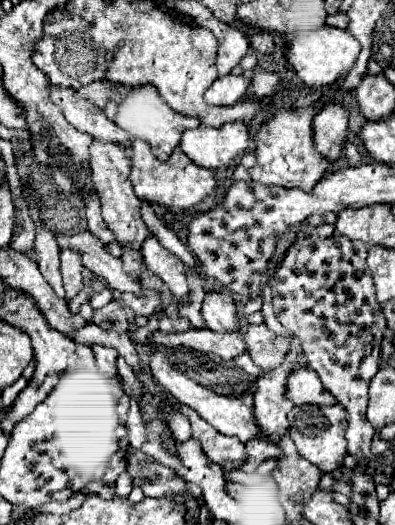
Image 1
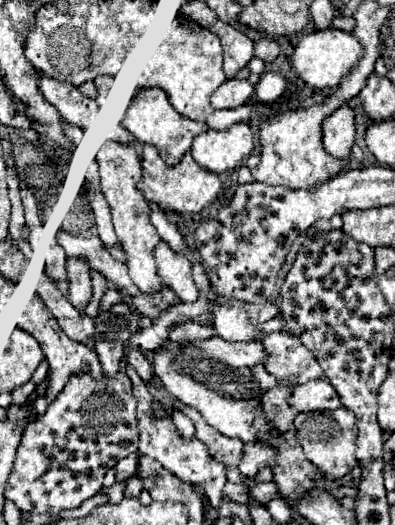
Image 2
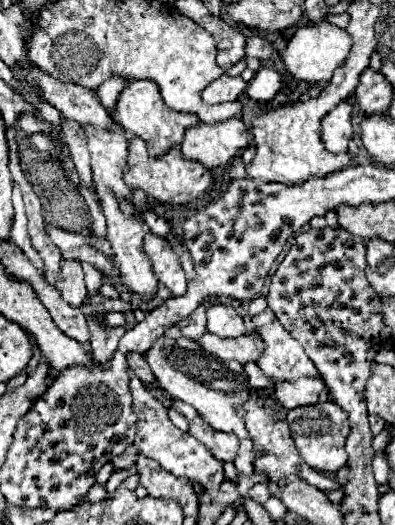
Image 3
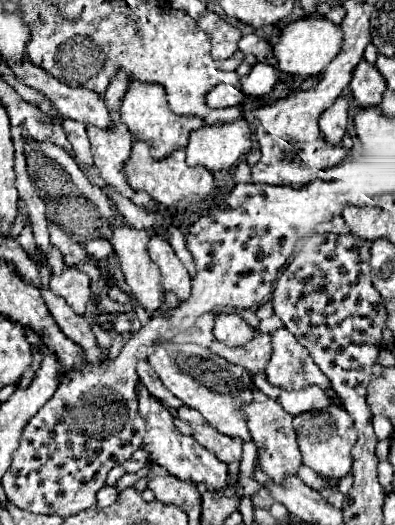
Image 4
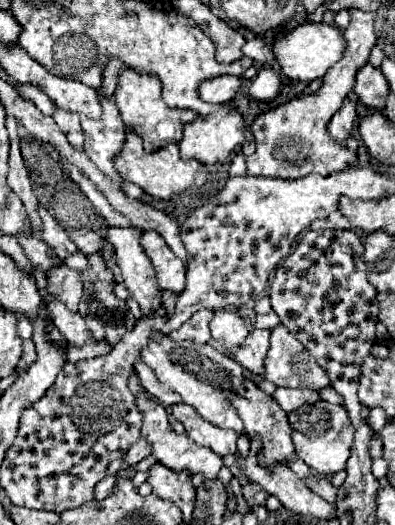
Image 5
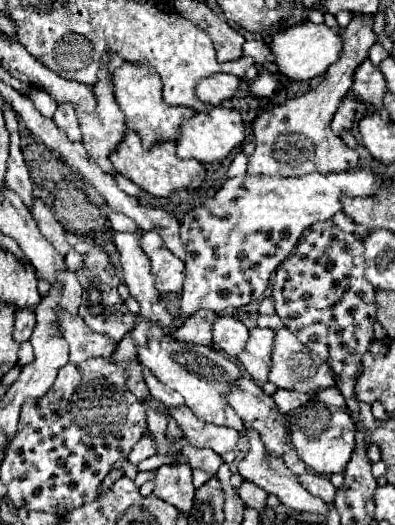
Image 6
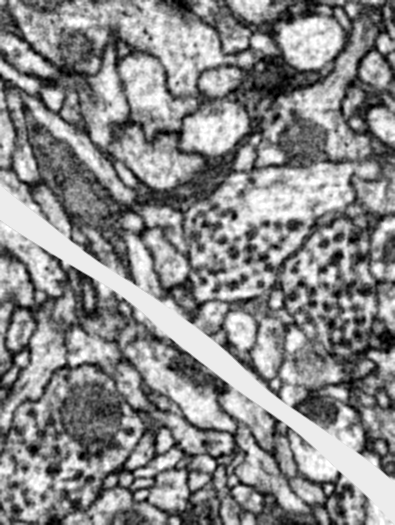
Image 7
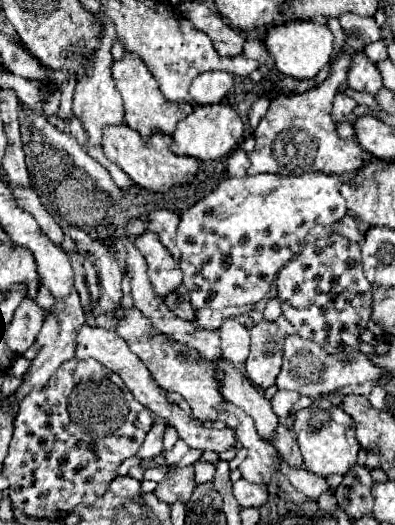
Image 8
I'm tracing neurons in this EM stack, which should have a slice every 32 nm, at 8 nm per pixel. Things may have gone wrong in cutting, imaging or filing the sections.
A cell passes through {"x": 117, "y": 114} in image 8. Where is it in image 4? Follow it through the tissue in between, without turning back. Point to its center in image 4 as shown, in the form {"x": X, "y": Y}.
{"x": 111, "y": 149}

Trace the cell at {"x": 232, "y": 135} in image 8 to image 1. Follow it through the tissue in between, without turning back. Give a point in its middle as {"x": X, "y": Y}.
{"x": 208, "y": 147}

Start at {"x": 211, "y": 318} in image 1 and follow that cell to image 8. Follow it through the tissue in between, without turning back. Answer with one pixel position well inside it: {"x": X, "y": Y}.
{"x": 235, "y": 338}

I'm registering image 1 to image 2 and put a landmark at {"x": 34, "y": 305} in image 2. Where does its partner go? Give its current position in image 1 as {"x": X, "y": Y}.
{"x": 27, "y": 301}

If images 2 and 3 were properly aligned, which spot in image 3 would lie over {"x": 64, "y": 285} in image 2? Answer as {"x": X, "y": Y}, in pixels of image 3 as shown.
{"x": 58, "y": 281}

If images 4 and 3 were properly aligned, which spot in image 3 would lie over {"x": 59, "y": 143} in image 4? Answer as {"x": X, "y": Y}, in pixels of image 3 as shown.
{"x": 54, "y": 138}

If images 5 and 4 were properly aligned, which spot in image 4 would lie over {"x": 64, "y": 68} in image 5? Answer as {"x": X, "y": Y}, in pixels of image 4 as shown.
{"x": 69, "y": 73}

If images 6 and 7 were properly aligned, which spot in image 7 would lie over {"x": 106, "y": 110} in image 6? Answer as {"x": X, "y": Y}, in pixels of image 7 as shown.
{"x": 111, "y": 104}

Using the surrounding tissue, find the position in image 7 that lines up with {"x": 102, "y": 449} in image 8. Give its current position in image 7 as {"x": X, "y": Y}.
{"x": 94, "y": 457}

